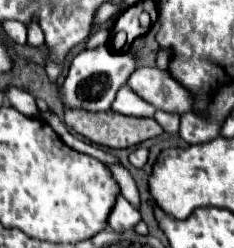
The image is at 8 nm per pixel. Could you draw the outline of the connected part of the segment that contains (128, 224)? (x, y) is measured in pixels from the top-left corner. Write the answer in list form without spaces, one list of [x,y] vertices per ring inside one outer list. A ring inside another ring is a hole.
[[[120,196],[108,218],[110,228],[116,232],[126,232],[126,230],[134,230],[138,222],[140,222],[140,212],[126,198]]]

